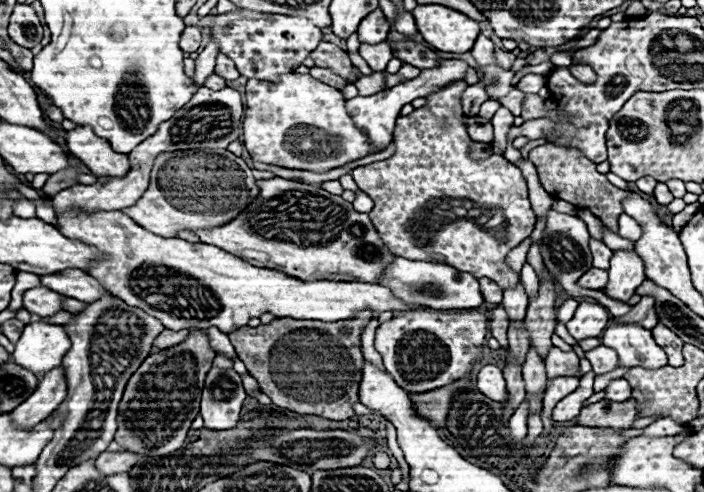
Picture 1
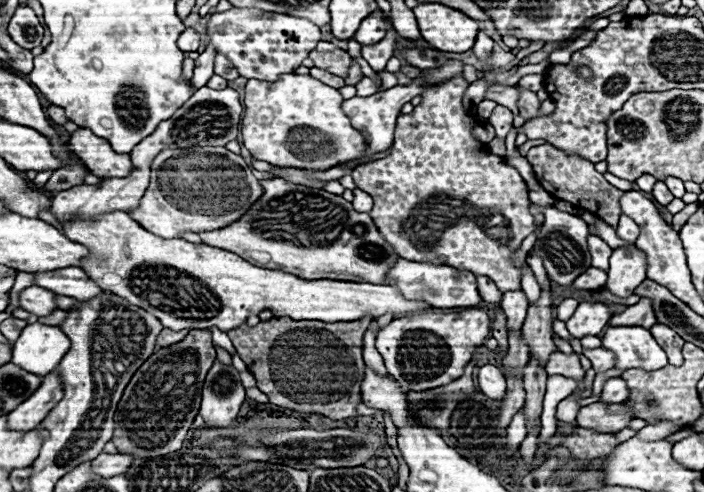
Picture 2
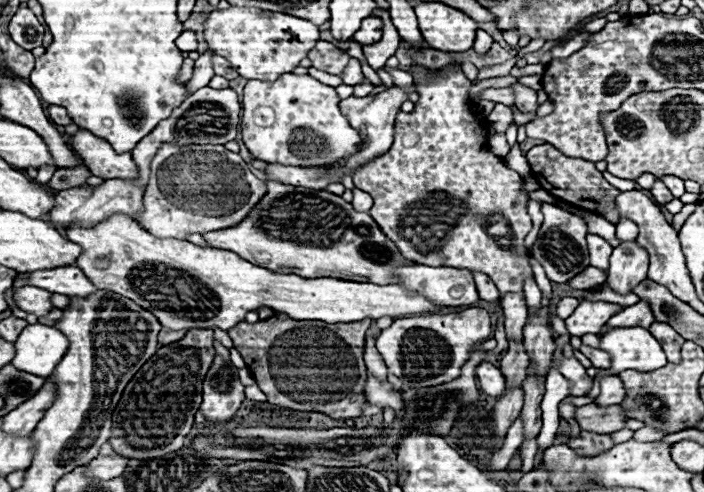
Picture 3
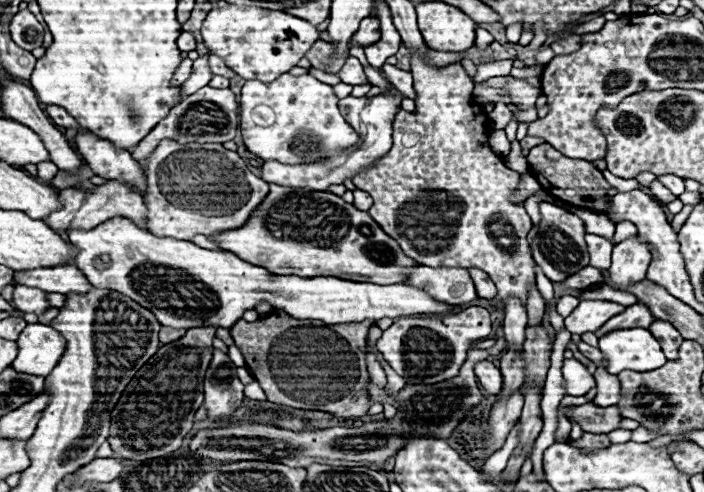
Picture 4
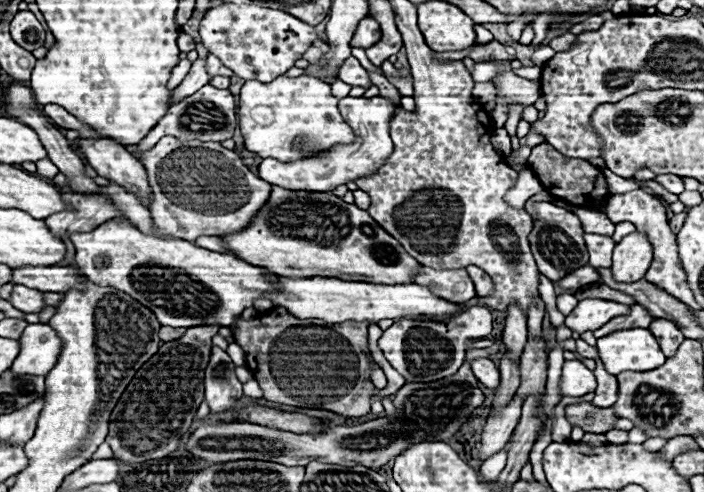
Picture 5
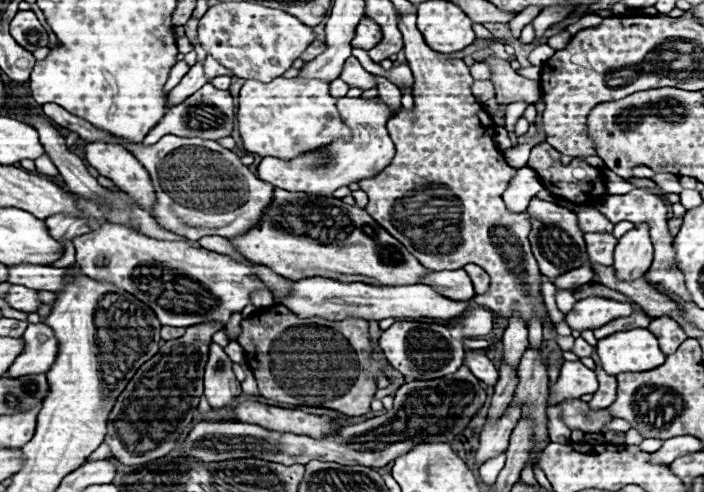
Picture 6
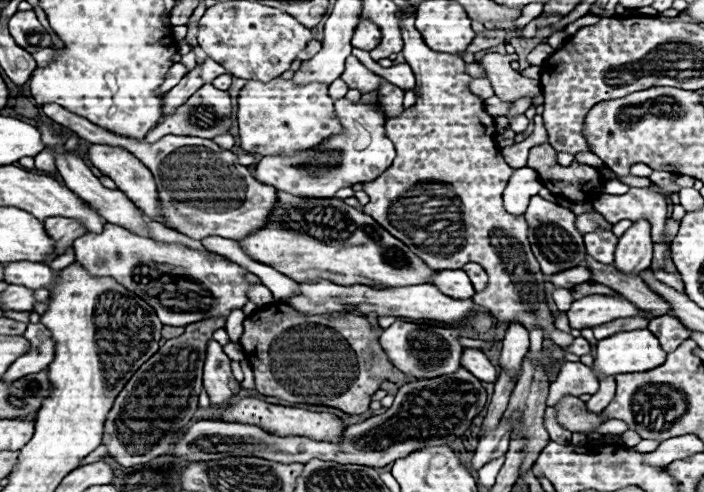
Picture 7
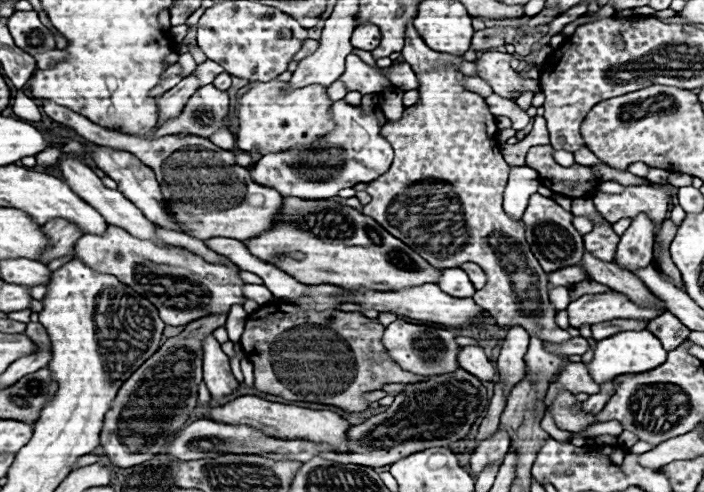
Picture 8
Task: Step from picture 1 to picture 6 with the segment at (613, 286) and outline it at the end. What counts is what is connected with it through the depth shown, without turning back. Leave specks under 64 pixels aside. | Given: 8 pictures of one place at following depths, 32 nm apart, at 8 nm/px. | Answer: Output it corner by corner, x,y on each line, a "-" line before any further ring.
642,224
618,240
614,250
614,272
622,280
638,280
648,272
650,264
652,242
648,228

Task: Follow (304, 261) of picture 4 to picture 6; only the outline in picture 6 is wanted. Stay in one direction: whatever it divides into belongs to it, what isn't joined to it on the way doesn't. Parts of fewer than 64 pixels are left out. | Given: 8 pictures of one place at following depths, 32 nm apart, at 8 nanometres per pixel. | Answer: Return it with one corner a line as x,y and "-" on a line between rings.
274,188
274,196
270,206
264,210
260,222
234,238
228,238
232,246
252,264
262,264
272,268
276,274
290,278
290,280
302,280
302,278
334,278
342,282
366,282
376,286
404,286
410,282
418,282
426,268
378,222
374,222
366,210
358,206
344,204
340,198
334,196
312,196
312,194
290,194
288,190

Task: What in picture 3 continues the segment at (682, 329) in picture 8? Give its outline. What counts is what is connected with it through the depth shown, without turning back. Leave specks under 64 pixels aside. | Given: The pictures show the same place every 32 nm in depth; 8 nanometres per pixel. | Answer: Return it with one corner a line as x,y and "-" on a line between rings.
654,322
650,326
650,332
654,334
654,338
658,338
660,346
664,348
666,356
668,356
668,362
674,362
678,364
682,358
680,358
680,348
682,348
682,342
684,338
672,328
672,326
666,326
664,322

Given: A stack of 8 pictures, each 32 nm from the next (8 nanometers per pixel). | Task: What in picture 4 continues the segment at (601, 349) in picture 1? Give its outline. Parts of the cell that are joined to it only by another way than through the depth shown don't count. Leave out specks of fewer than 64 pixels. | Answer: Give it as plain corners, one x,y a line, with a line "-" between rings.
580,342
580,344
578,344
578,350
580,350
588,360
592,360
596,366
606,366
606,358
602,356
602,352
600,352
598,348
592,348
592,346

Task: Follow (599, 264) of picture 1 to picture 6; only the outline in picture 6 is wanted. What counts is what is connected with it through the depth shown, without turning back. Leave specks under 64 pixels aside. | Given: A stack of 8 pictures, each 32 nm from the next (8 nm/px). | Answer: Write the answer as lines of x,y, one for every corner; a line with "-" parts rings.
584,234
590,262
600,266
612,266
612,252
616,246
616,238
612,234

